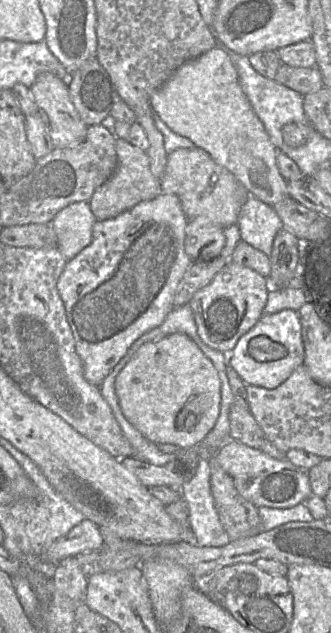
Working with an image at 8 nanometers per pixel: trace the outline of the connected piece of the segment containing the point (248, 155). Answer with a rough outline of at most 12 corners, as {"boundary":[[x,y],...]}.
{"boundary":[[219,45],[150,97],[250,196],[289,196],[277,148]]}

